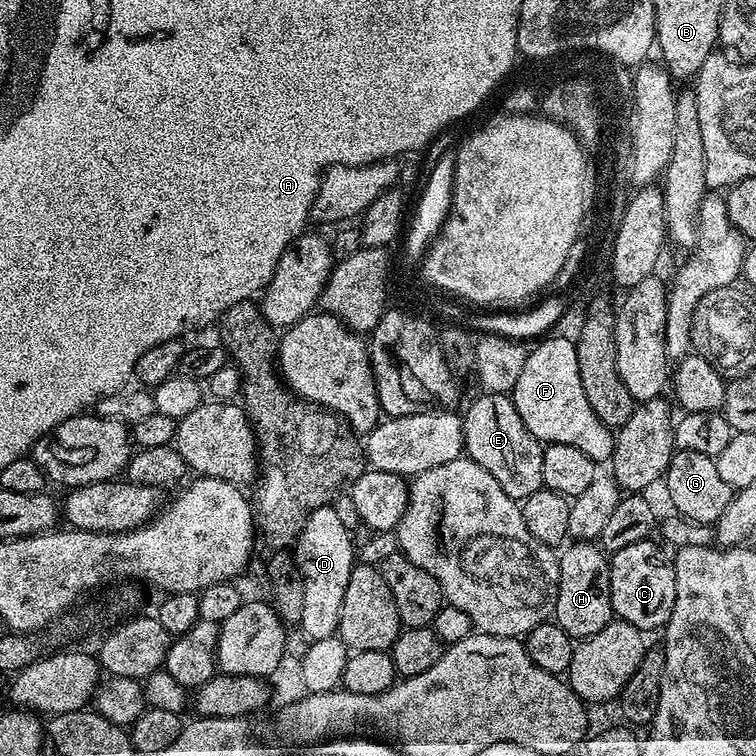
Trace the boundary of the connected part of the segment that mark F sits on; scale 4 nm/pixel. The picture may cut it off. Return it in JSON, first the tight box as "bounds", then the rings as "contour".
{"bounds":[511,335,616,462],"contour":[[[554,335],[541,339],[536,345],[541,344],[529,351],[522,374],[519,374],[518,382],[511,390],[518,418],[522,418],[522,422],[526,422],[526,430],[530,430],[530,434],[534,434],[534,438],[545,445],[575,446],[582,450],[582,454],[586,454],[586,458],[597,462],[611,461],[616,441],[613,429],[607,428],[598,414],[590,410],[590,402],[586,402],[586,390],[582,390],[582,378],[578,375],[578,354],[572,353],[573,341],[569,337]]]}

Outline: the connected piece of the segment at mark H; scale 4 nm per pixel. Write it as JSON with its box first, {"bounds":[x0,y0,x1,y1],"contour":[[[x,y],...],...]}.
{"bounds":[554,542,614,638],"contour":[[[572,542],[559,553],[558,559],[560,581],[558,582],[558,598],[554,613],[555,623],[559,624],[560,628],[566,630],[566,634],[573,638],[598,634],[598,630],[609,627],[614,620],[611,608],[609,557],[604,549],[595,543]]]}

